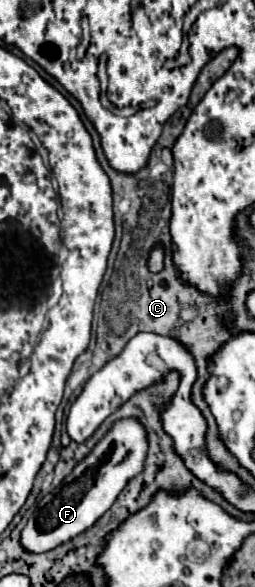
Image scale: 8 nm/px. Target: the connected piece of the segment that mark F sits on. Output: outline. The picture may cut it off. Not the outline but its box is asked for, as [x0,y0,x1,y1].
[22,419,148,553]

